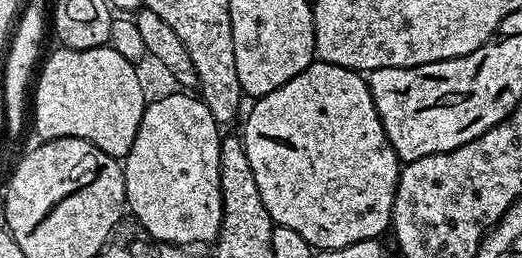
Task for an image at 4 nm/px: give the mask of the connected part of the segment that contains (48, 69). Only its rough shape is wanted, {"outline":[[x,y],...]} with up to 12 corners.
{"outline":[[110,44],[55,48],[35,88],[43,140],[120,160],[145,97]]}

